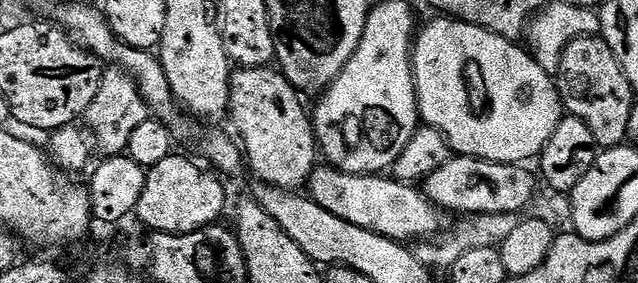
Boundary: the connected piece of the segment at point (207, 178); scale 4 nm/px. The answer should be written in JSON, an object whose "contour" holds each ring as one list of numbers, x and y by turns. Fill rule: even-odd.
{"contour":[[173,155,162,159,162,163,148,170,146,187,142,187,142,199,138,199,135,211,135,216,140,217,148,231,193,233,221,220,224,204,228,201,224,194,225,182,215,172,209,171,203,164,200,165,195,165,188,157]]}

